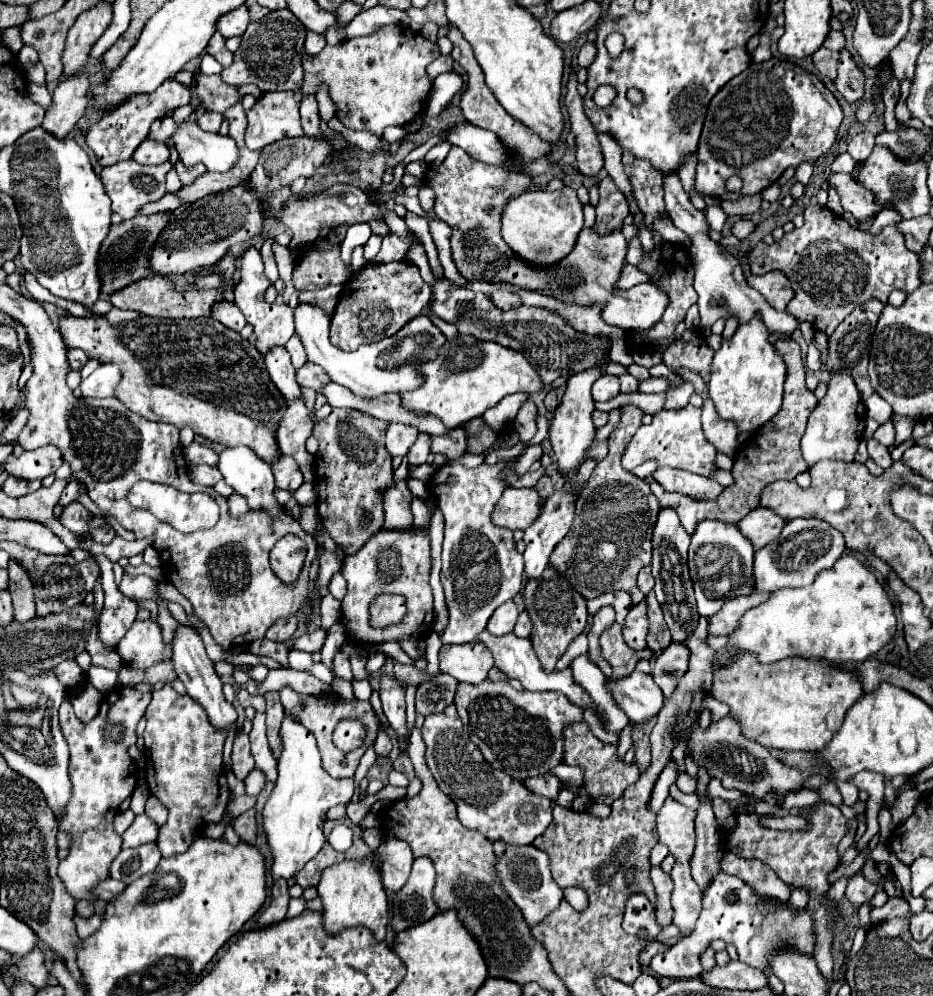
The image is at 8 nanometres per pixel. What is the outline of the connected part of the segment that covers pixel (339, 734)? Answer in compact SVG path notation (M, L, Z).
M340 721L334 729L334 743L342 751L352 751L362 743L364 735L366 731L360 721Z

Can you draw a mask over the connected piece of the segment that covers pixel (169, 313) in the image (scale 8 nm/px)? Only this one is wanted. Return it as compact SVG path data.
M154 277L154 279L144 279L138 283L132 283L130 287L120 289L118 293L108 297L110 303L118 309L132 309L140 311L150 317L208 317L210 315L210 305L214 301L220 301L222 295L218 291L188 291L188 293L178 293L168 279Z

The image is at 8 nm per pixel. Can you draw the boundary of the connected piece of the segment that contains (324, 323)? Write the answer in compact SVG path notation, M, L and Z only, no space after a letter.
M298 303L294 309L296 333L306 349L308 361L320 365L334 383L350 389L360 397L378 397L384 393L404 393L420 387L424 375L420 375L420 363L428 359L436 359L440 347L446 343L444 333L430 321L428 315L418 315L410 323L406 323L396 335L390 339L382 339L380 343L360 345L360 349L352 353L344 353L334 347L328 339L330 317L326 311L312 303Z

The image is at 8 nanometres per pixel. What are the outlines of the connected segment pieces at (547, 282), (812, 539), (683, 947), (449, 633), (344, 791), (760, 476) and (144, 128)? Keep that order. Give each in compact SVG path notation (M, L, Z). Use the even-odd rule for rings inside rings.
M456 146L451 147L440 165L432 165L428 171L430 173L424 177L424 183L436 195L434 213L452 227L452 259L464 279L516 285L528 291L550 295L566 305L600 305L602 319L608 325L616 325L626 331L648 329L660 321L668 305L668 297L658 287L650 283L640 283L632 289L616 287L626 257L626 239L620 231L600 237L592 229L582 229L576 247L568 253L568 257L560 259L560 263L552 263L552 267L534 269L532 263L524 263L524 259L512 253L500 235L502 209L512 195L522 195L532 185L528 175L480 165Z
M790 519L778 539L762 547L754 555L756 589L774 593L784 587L808 587L824 569L832 569L846 549L844 537L832 525L820 519Z
M720 871L716 879L708 885L708 891L702 891L702 911L696 921L694 933L688 937L682 937L676 945L668 949L668 953L658 953L652 961L650 967L658 977L672 977L672 979L690 979L698 977L702 971L700 957L702 953L710 947L712 941L722 939L738 949L740 959L756 969L766 971L770 967L768 955L780 947L780 943L792 943L792 947L800 947L800 951L808 951L814 955L814 945L816 945L816 933L814 933L816 921L808 909L802 911L792 911L790 901L780 903L780 907L768 907L768 903L760 903L752 891L748 891L748 883L742 879L736 879L736 875L728 875ZM734 887L738 893L738 901L734 905L726 903L726 893ZM766 913L766 917L764 917Z
M530 445L518 457L496 465L482 463L474 469L468 469L462 463L446 463L430 477L428 491L446 521L442 543L442 585L450 621L444 629L444 635L440 637L444 645L468 643L476 639L476 635L486 627L494 609L512 599L522 589L522 555L516 551L512 531L492 523L492 511L508 487L508 483L504 483L504 471L512 467L516 475L524 475L540 457L542 447Z
M286 715L280 727L282 749L276 759L278 779L262 813L264 829L274 855L274 865L272 865L274 879L294 877L322 849L322 845L326 843L322 825L326 821L328 809L332 805L350 801L354 795L354 781L332 779L320 763L320 751L312 731L308 731L300 721L292 721L290 717L292 715Z
M792 339L790 341L776 341L776 349L784 357L786 367L788 367L786 391L784 391L784 405L782 405L780 413L772 421L768 421L764 427L760 427L758 431L752 433L748 445L738 447L736 457L734 457L734 467L732 467L734 483L728 485L716 499L696 501L696 499L692 499L688 495L668 493L656 481L650 481L650 489L658 497L660 505L662 507L674 507L674 511L680 517L682 527L690 535L696 529L696 523L700 523L702 519L714 519L714 521L724 521L724 523L738 523L744 515L748 515L754 507L758 507L760 493L764 491L766 485L778 481L778 479L792 481L798 473L808 471L808 465L802 459L800 439L802 439L802 435L806 431L808 415L816 407L818 399L806 387L806 369L804 369L804 361L800 357L800 345L796 341L792 341Z
M168 79L156 91L152 91L152 95L132 95L132 99L126 99L124 103L120 103L120 107L106 111L104 117L90 127L90 131L86 135L86 143L96 153L98 163L102 167L130 159L132 153L136 151L136 147L148 137L150 125L156 119L162 119L168 111L172 111L180 105L188 105L188 103L190 103L188 87L184 87L182 83L178 83L174 79Z

